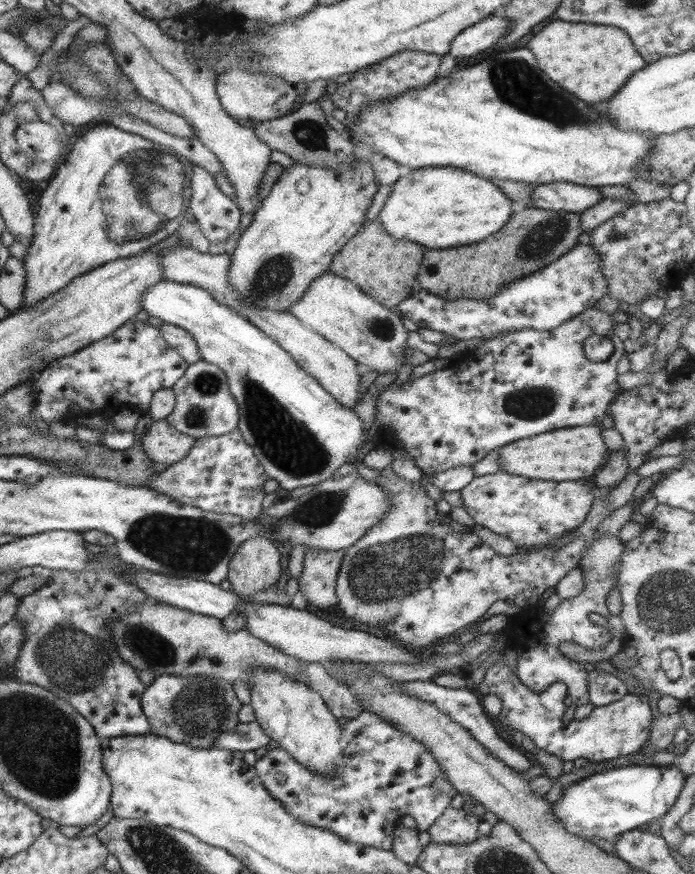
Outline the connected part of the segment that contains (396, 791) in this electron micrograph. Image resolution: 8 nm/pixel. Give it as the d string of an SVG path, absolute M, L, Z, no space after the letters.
M361 710L340 728L338 741L341 760L332 775L322 775L299 765L286 750L279 748L267 751L253 767L267 794L278 800L291 818L315 828L330 830L343 842L390 851L392 832L401 817L410 816L416 822L417 831L426 831L449 807L449 801L457 793L423 743L397 730L378 714Z

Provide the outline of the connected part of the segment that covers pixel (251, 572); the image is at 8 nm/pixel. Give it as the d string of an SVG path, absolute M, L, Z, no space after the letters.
M263 537L243 542L229 562L226 580L231 590L238 596L253 596L274 586L283 567L280 551Z

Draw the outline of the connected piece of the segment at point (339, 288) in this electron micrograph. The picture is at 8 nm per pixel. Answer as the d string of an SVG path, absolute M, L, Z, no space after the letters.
M321 274L319 278L313 278L303 294L288 306L288 313L292 314L300 323L305 324L317 334L320 334L327 342L339 347L349 358L357 364L364 364L378 374L395 373L404 363L403 349L407 346L405 339L408 331L401 324L399 313L390 312L387 307L381 306L374 298L365 294L359 287L335 274Z

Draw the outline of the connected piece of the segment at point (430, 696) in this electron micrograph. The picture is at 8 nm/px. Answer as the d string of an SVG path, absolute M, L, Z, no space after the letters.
M430 680L401 683L400 688L404 690L407 696L412 696L423 702L428 702L437 710L445 713L451 720L455 721L455 724L467 730L467 732L487 750L489 755L501 761L501 763L505 764L505 766L508 766L513 771L525 770L531 766L530 760L527 760L524 754L519 753L517 749L513 749L509 744L505 743L505 740L497 735L497 730L495 730L491 723L492 718L486 713L482 705L479 705L479 700L477 700L469 690L465 688L443 688L442 686L433 684Z

